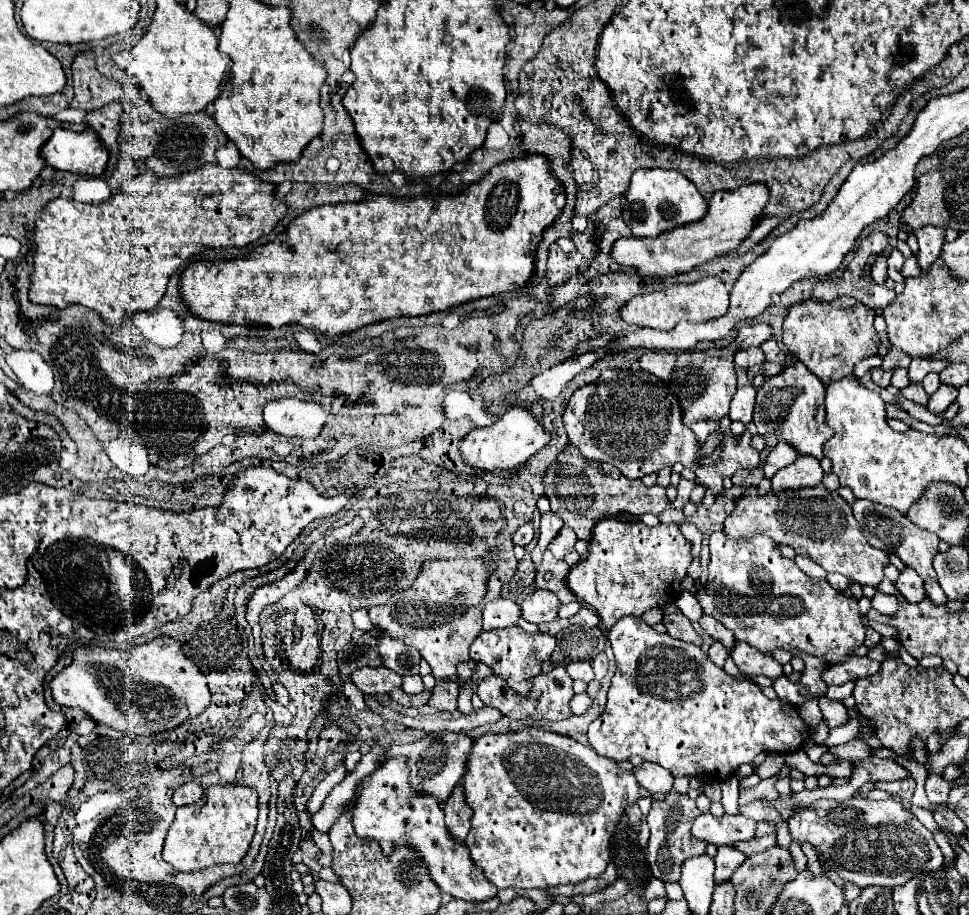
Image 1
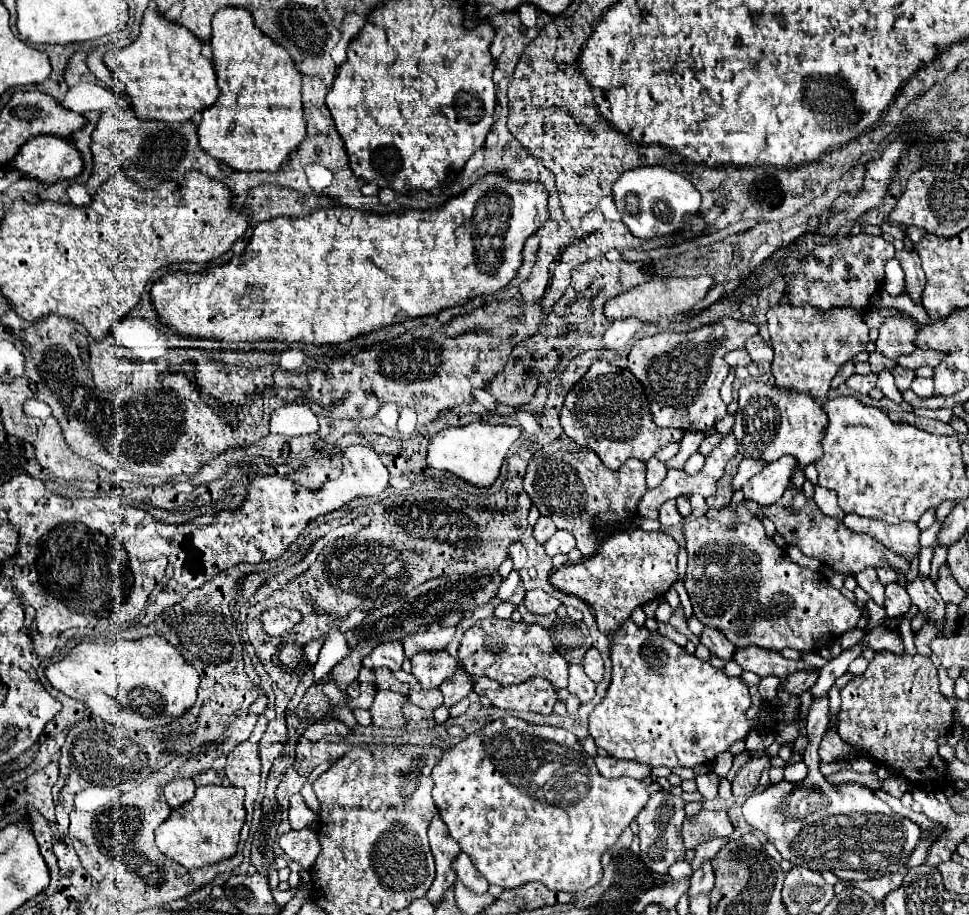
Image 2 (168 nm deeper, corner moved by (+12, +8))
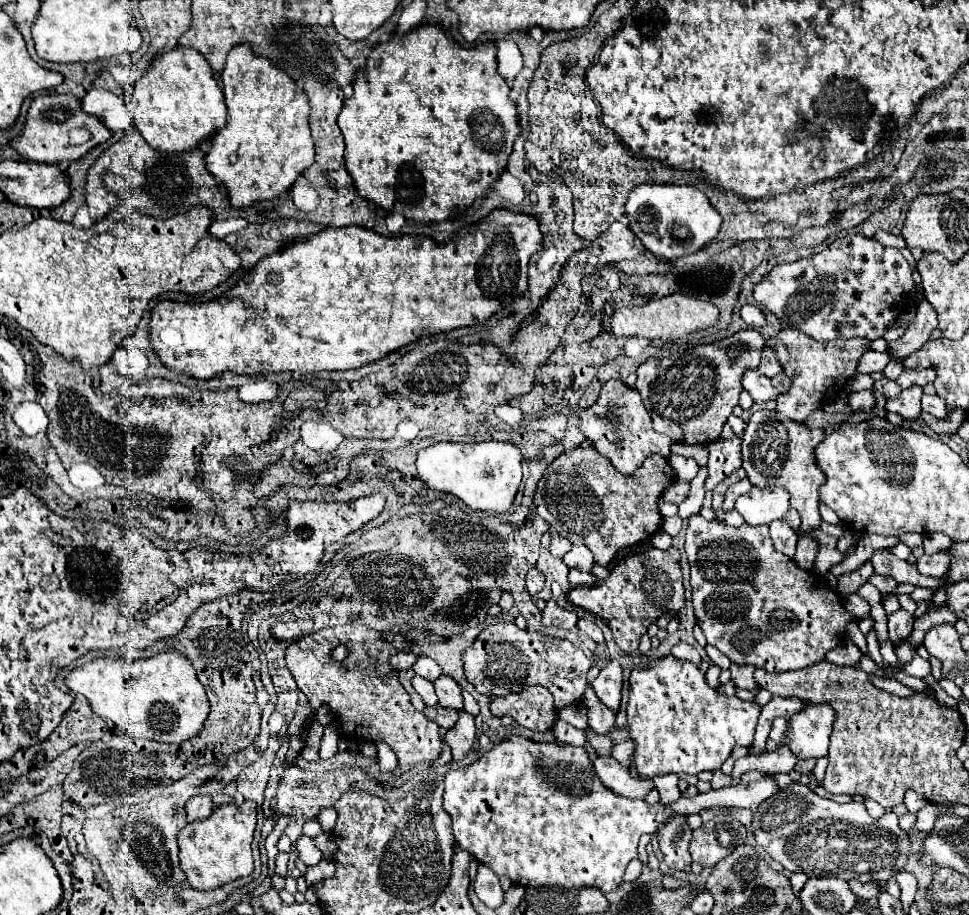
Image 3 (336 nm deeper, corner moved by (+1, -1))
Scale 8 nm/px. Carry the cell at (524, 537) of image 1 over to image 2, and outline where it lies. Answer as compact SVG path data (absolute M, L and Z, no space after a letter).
M515 542L511 546L511 558L513 558L513 568L515 570L521 570L523 564L527 562L527 552L525 552L525 548L523 548L521 542Z

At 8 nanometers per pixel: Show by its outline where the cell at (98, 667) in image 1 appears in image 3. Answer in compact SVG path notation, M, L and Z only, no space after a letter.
M162 651L162 653L156 653L154 657L136 659L136 661L98 657L88 661L82 667L72 669L66 675L66 687L72 693L84 695L96 715L132 733L134 737L144 737L144 739L154 739L164 743L182 743L198 735L204 725L204 719L208 717L208 697L204 693L202 683L196 677L192 663L174 651Z

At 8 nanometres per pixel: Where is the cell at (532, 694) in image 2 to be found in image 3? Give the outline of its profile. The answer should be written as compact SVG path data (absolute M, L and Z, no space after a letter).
M526 687L520 693L508 693L506 697L494 697L490 703L490 711L496 717L512 715L514 721L532 731L550 731L556 719L556 707L552 693L542 687Z

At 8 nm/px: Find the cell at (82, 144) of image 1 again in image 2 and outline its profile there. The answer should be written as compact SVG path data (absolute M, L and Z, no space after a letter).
M35 136L21 146L15 160L7 166L29 180L55 184L57 180L73 180L81 172L83 162L69 140Z

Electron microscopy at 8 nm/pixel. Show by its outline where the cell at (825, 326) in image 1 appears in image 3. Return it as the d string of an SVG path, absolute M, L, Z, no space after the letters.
M782 329L778 333L778 341L774 345L774 351L784 367L784 373L790 377L792 385L786 393L778 397L778 407L782 415L790 417L792 421L804 421L814 409L822 405L822 401L832 395L838 387L842 387L850 377L856 375L856 367L860 357L870 351L870 341L864 339L838 339L830 343L820 343L800 329Z

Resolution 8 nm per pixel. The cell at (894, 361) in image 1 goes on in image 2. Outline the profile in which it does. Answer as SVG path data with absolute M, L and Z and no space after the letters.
M873 352L873 354L869 356L869 364L871 364L871 372L873 372L873 374L879 374L881 370L891 370L891 368L897 366L895 360L889 360L889 358L881 356L879 352Z

